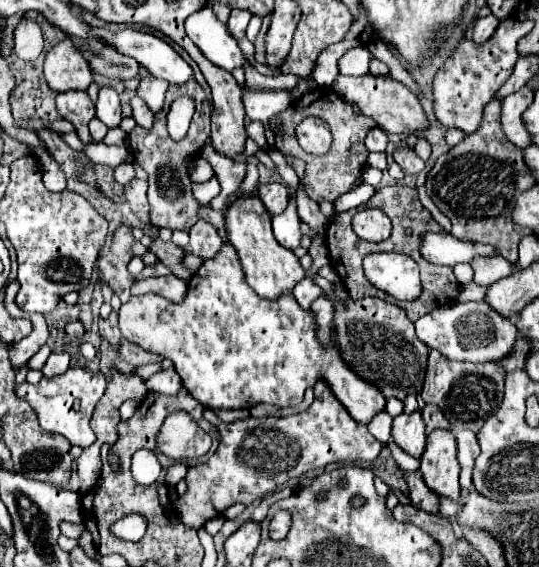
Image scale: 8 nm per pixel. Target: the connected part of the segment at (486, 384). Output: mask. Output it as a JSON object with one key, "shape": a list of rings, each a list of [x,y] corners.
{"shape":[[[431,349],[421,397],[425,403],[437,405],[455,429],[471,429],[473,433],[477,433],[483,423],[499,409],[503,401],[503,385],[505,371],[501,365],[449,361],[439,351]]]}

